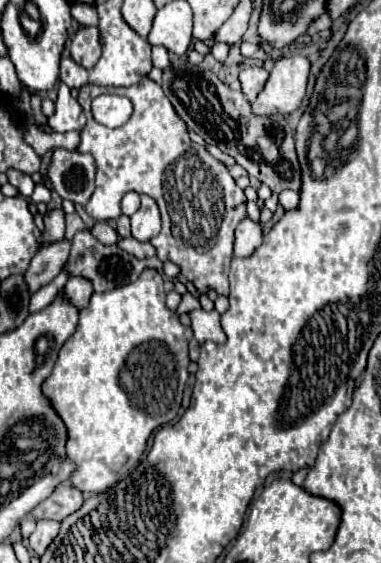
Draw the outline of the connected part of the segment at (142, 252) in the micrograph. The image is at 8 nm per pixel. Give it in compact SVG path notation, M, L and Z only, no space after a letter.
M133 236L129 238L121 238L117 242L119 248L123 248L127 254L135 256L135 258L149 258L149 256L155 256L155 248L149 244L149 242L139 242L135 240Z

